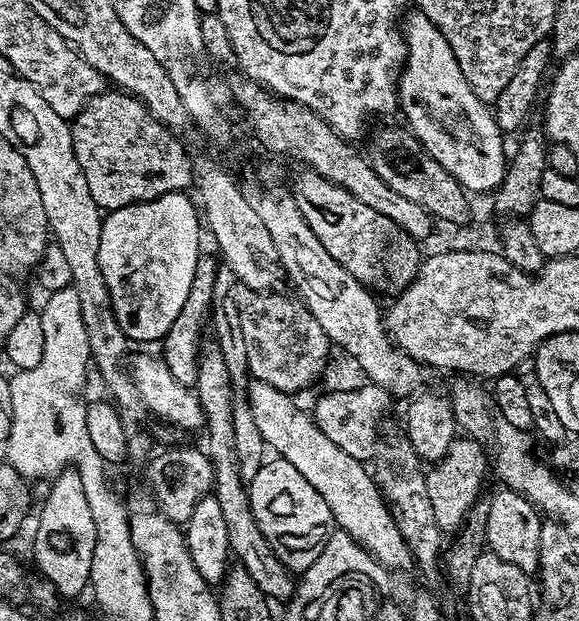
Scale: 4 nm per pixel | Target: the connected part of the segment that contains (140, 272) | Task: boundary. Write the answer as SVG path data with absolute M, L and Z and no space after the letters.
M183 192L157 196L148 202L138 202L132 206L112 210L103 218L99 249L101 274L105 276L105 286L109 288L109 300L117 316L117 324L123 335L132 343L158 343L163 339L169 328L173 328L173 320L177 320L177 315L189 297L193 271L197 269L197 260L201 253L201 218L197 213L196 203L192 199L191 203L187 196Z

